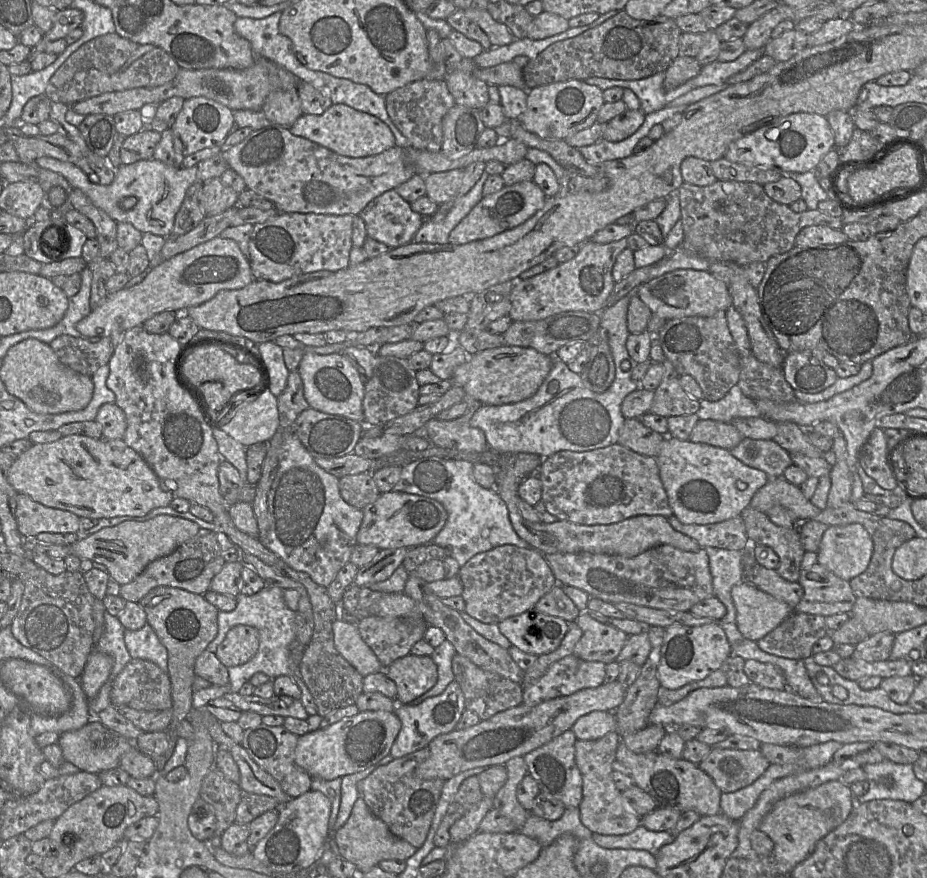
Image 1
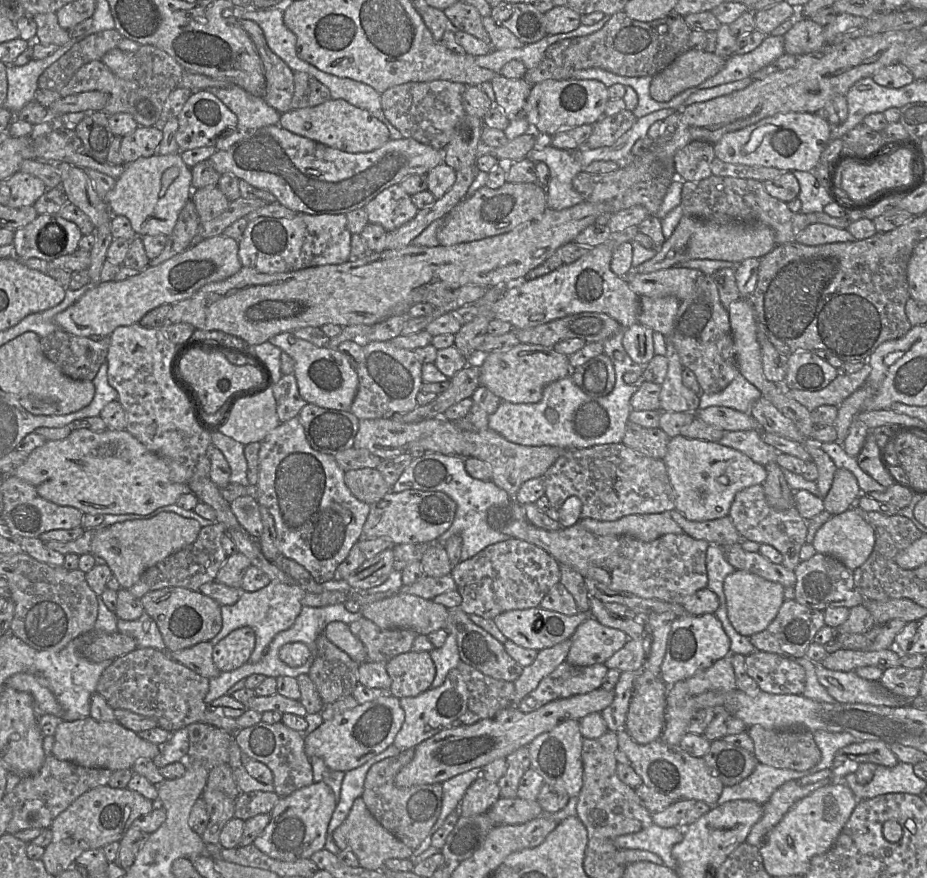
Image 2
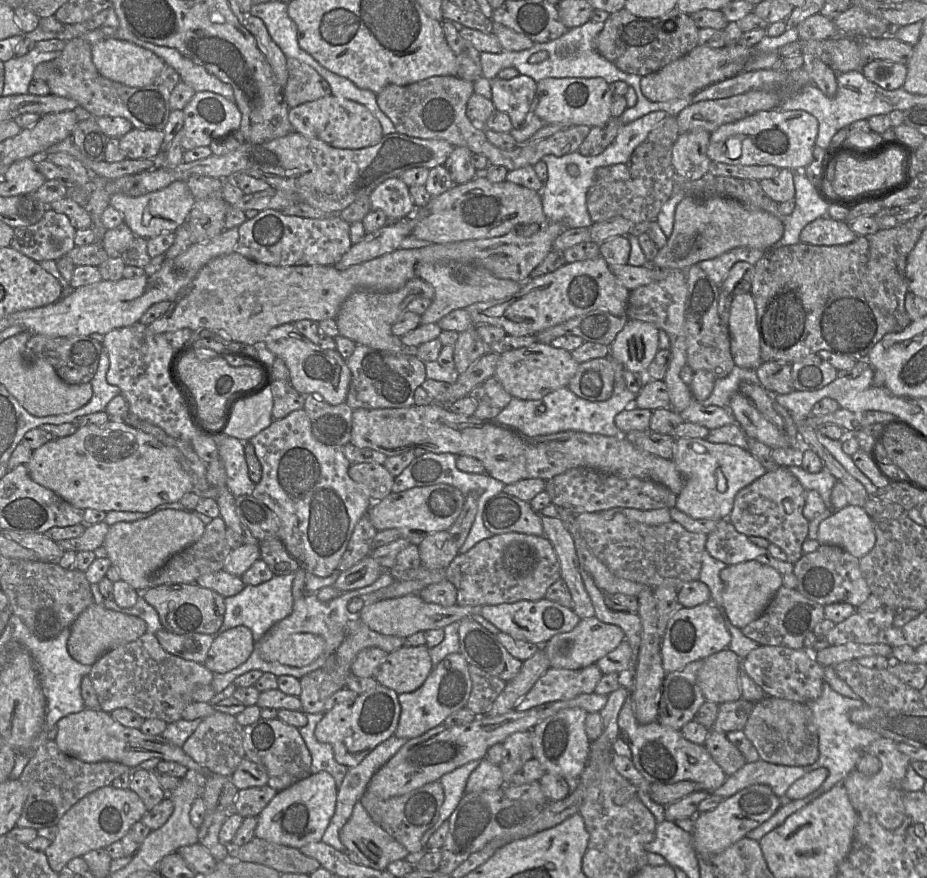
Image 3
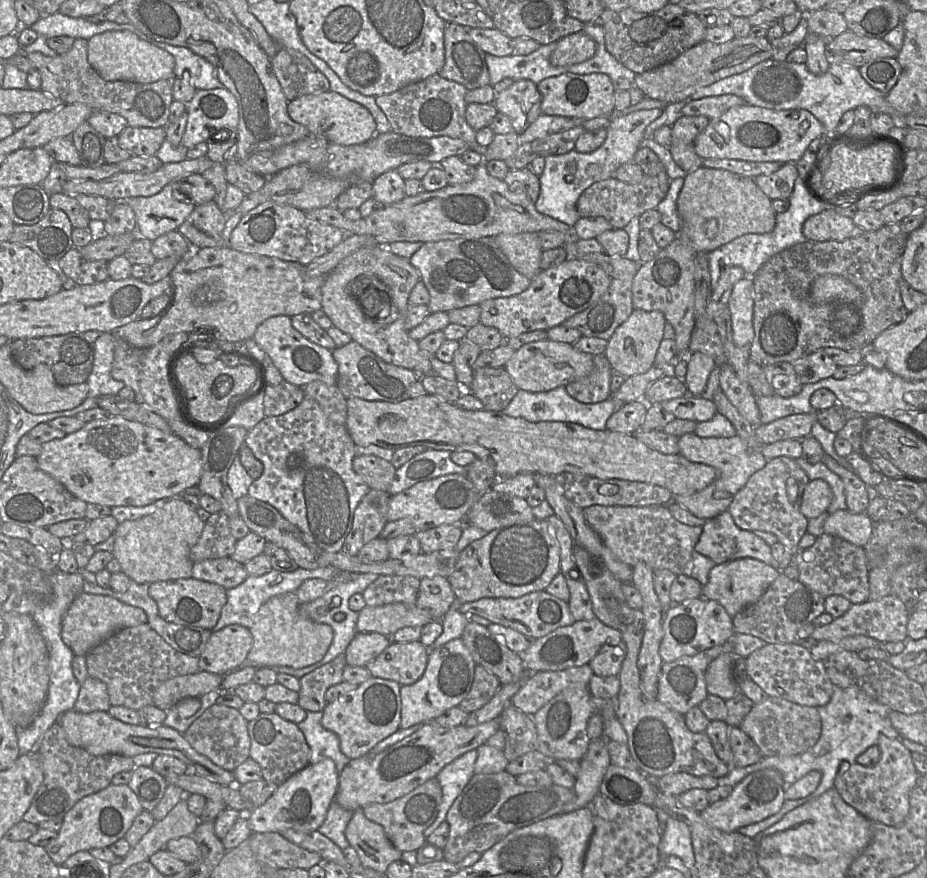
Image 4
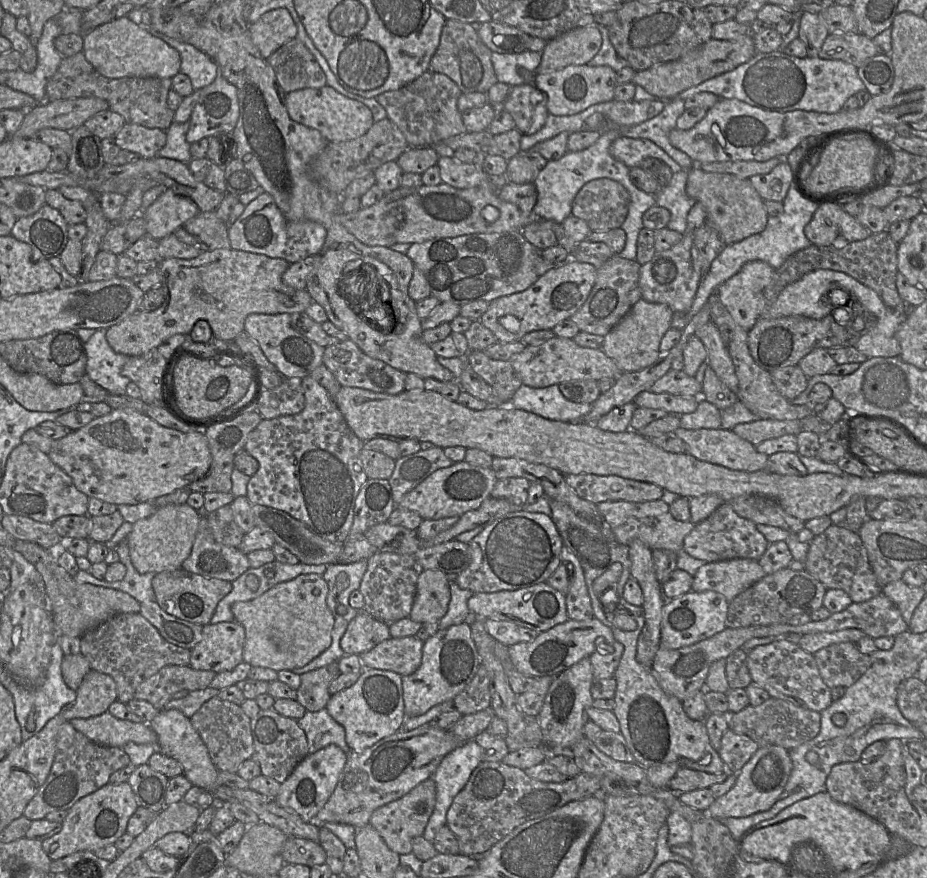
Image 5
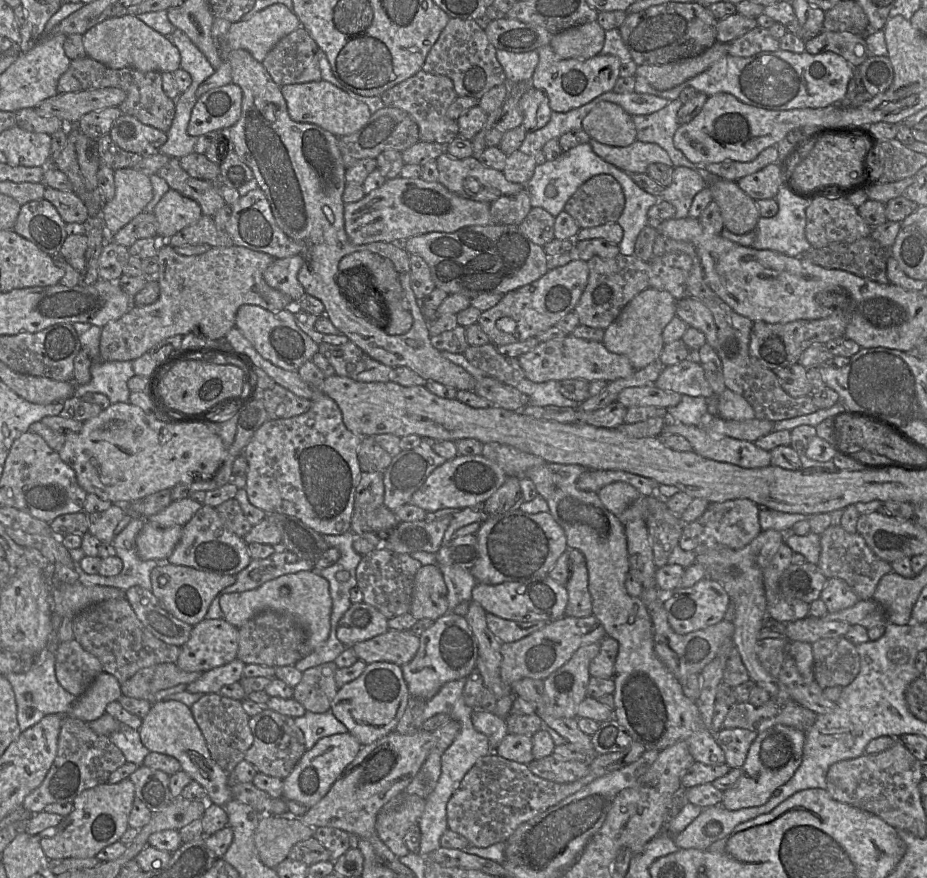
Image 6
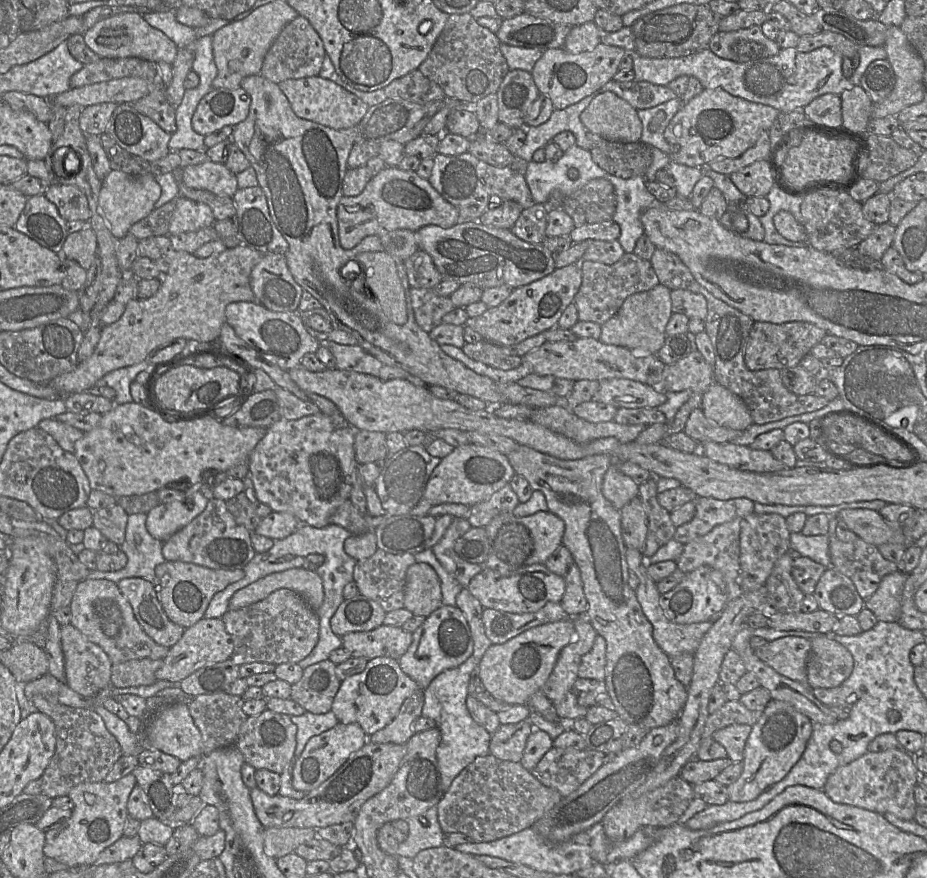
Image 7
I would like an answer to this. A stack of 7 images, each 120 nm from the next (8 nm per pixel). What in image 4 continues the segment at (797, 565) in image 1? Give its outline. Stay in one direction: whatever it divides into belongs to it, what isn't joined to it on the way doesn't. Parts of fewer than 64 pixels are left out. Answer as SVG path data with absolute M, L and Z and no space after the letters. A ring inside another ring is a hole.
M785 456L773 458L750 476L727 510L739 528L770 532L795 556L800 550L800 539L807 532L808 519L800 512L800 504L809 481L806 472L794 459Z

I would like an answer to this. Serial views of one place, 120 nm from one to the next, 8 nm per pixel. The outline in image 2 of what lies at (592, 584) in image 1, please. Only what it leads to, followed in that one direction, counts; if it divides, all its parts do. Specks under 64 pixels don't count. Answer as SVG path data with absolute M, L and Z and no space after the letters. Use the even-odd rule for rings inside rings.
M509 498L508 506L492 506L487 511L487 522L494 530L513 538L534 544L548 552L560 565L567 565L584 578L594 579L613 590L630 592L646 599L657 599L681 604L700 589L707 587L706 550L710 543L681 534L665 534L651 542L626 535L597 535L582 527L579 522L556 531L547 531L530 523L524 516L522 505Z

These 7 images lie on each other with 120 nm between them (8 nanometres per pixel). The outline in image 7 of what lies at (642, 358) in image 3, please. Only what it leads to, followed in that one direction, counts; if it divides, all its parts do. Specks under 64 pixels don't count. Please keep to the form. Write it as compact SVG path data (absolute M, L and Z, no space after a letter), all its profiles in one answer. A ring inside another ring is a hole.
M658 284L652 289L635 293L625 299L619 311L601 325L600 341L608 345L625 347L642 354L654 354L662 348L666 337L665 327L673 314L671 290Z

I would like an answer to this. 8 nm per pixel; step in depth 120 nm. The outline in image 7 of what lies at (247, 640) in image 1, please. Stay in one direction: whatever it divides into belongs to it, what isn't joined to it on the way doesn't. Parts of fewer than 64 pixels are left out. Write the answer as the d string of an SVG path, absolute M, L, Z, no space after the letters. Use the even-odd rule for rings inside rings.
M202 618L191 627L185 629L181 639L169 648L164 663L155 676L157 680L180 683L196 670L230 659L234 649L232 636L227 632L221 618Z

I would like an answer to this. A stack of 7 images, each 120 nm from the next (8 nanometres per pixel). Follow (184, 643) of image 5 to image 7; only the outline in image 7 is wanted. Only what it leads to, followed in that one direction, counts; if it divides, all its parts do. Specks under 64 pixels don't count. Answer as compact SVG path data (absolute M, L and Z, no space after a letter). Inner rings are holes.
M139 577L124 578L116 583L132 606L135 618L157 644L172 647L186 628L172 622L164 612L153 583Z

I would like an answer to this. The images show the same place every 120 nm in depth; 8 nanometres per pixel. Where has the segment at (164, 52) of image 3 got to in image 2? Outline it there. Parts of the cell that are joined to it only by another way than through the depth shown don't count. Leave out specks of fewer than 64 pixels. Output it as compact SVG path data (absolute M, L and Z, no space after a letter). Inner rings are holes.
M237 85L228 88L209 88L208 92L221 100L236 116L236 129L254 131L264 126L277 125L280 113L262 97L251 95Z

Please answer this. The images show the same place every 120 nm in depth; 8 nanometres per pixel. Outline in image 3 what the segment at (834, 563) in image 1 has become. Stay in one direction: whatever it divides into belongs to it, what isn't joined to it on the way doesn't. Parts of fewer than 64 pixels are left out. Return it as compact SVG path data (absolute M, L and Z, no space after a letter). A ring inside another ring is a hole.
M848 504L820 523L816 539L820 545L838 546L860 559L873 549L876 535L873 520L863 507Z

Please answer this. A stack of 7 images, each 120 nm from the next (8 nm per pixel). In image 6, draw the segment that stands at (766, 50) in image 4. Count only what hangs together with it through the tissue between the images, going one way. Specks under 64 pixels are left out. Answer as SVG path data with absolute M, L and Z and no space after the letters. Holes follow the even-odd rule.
M716 41L701 54L663 65L642 65L636 69L638 77L645 78L657 90L669 90L710 68L728 55L728 43Z

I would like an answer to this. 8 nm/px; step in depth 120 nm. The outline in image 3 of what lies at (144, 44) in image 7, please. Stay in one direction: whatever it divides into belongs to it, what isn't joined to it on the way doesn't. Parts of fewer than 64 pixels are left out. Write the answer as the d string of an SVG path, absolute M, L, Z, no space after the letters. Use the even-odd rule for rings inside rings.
M105 38L92 45L91 54L103 77L129 87L151 84L165 65L152 51L115 38Z

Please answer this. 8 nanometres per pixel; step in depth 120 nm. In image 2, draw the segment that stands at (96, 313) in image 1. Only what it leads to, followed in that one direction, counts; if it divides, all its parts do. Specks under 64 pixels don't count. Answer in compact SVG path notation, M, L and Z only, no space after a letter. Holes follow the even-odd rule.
M219 235L203 239L157 266L148 266L134 277L91 285L79 300L58 313L55 321L59 330L76 336L110 336L117 327L139 323L147 312L158 306L173 305L191 297L204 285L237 273L242 268L238 250L238 242L230 237Z

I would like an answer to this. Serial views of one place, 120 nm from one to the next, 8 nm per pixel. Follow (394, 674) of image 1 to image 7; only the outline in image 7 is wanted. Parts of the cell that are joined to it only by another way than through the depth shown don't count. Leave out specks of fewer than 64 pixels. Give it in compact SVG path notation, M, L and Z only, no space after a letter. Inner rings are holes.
M382 624L370 631L350 632L342 636L342 646L351 657L390 657L398 660L410 647L413 635L402 627Z

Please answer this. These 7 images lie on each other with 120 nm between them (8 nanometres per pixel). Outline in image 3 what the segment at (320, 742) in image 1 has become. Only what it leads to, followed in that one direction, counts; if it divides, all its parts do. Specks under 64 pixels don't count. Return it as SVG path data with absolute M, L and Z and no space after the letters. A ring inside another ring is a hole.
M383 685L357 695L353 701L335 705L316 725L315 737L332 746L335 760L348 768L358 765L377 745L391 737L400 717L398 694Z

